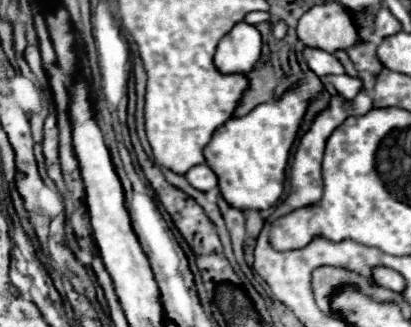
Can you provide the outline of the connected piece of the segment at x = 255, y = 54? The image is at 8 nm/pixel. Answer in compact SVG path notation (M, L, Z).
M245 22L235 24L219 42L215 68L221 74L245 74L261 56L261 34Z

